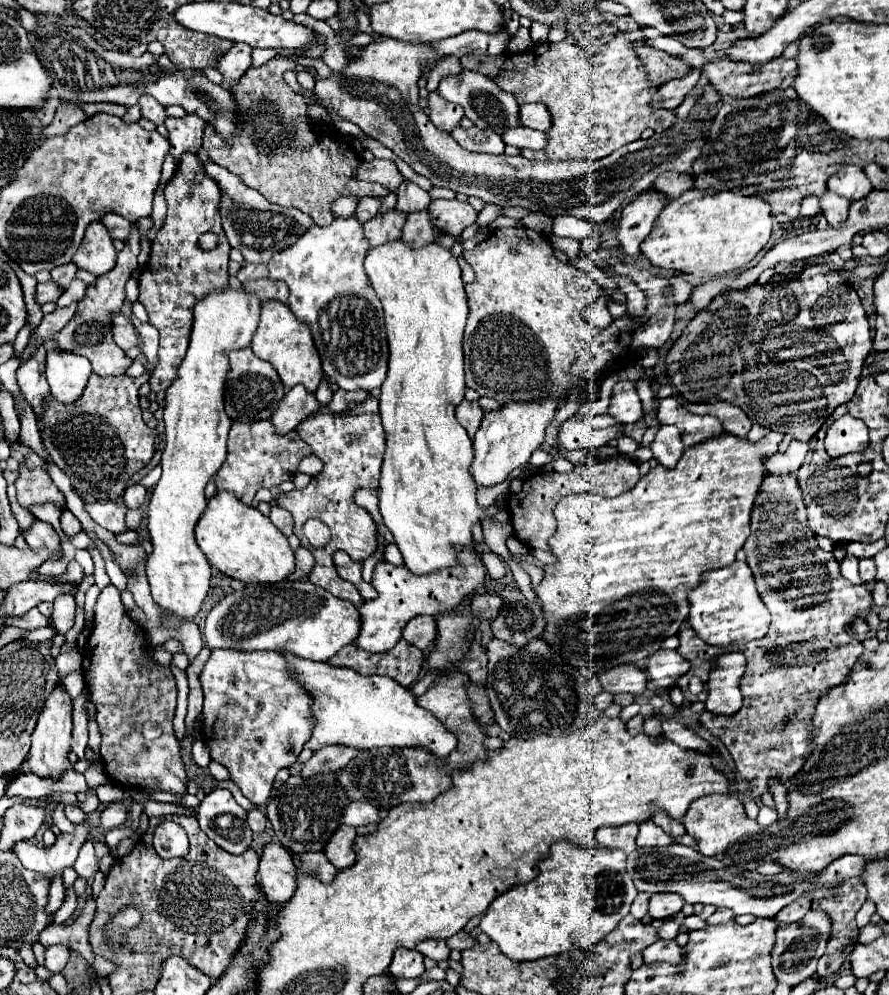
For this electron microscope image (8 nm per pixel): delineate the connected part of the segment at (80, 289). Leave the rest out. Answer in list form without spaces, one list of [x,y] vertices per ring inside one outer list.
[[[74,279],[74,283],[70,283],[70,287],[60,295],[60,299],[56,301],[56,305],[58,307],[66,307],[66,305],[70,305],[74,301],[82,301],[82,297],[86,295],[86,289],[88,289],[88,285],[84,281]]]

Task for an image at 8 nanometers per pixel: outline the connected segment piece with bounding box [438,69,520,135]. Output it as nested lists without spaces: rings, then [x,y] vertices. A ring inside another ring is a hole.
[[[462,69],[458,75],[444,75],[438,87],[438,93],[442,99],[460,105],[464,109],[464,115],[478,125],[480,129],[492,129],[498,135],[510,127],[518,127],[518,109],[520,105],[516,103],[514,95],[508,91],[502,91],[490,77],[482,73],[474,73],[470,69]]]

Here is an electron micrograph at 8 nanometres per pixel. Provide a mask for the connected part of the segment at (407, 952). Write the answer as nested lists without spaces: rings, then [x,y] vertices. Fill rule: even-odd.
[[[398,947],[394,951],[394,959],[388,967],[390,975],[396,979],[412,979],[412,977],[420,977],[426,969],[424,969],[424,955],[418,953],[416,949],[404,949]]]

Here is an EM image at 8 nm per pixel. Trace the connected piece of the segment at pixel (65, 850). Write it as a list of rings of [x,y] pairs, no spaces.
[[[82,823],[74,833],[58,835],[52,847],[34,847],[24,841],[16,843],[12,851],[18,855],[26,869],[42,873],[48,881],[52,881],[54,877],[60,877],[66,867],[72,867],[76,863],[78,849],[84,841],[88,841],[88,837],[88,825]]]

